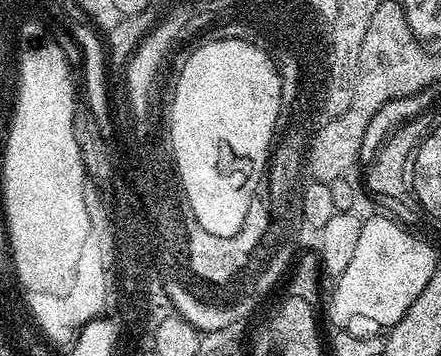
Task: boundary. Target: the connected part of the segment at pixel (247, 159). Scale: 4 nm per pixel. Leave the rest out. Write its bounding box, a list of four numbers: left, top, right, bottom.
[170,39,279,237]

